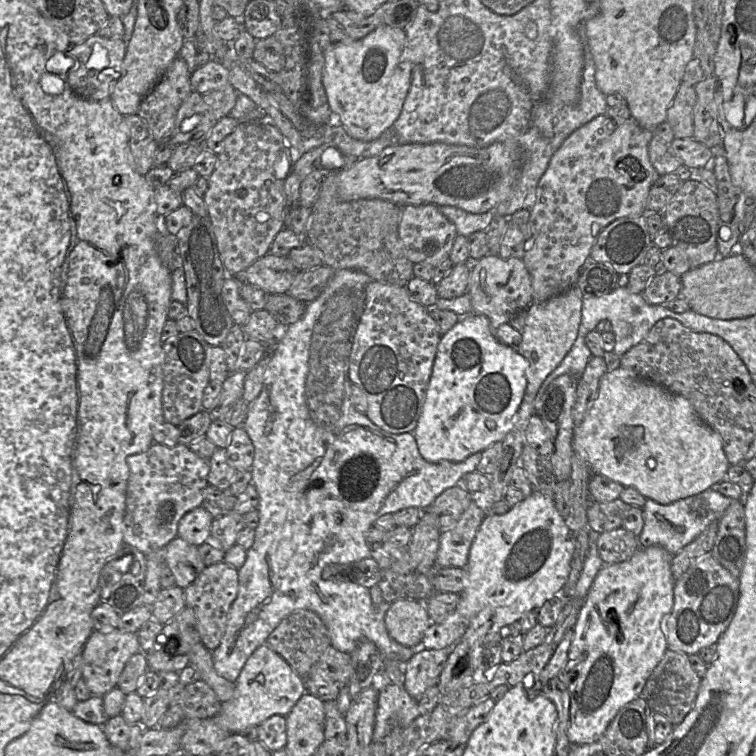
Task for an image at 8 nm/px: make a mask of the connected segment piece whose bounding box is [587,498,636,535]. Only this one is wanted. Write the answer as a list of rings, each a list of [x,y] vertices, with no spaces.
[[[619,498],[606,503],[593,502],[587,509],[589,528],[595,535],[620,528],[623,524],[626,510],[628,510],[630,507],[636,506],[626,504]]]

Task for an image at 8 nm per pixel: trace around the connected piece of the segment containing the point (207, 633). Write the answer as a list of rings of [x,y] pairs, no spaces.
[[[224,561],[204,567],[198,577],[184,589],[185,605],[193,610],[197,618],[201,643],[210,651],[215,650],[221,642],[237,591],[238,569]]]

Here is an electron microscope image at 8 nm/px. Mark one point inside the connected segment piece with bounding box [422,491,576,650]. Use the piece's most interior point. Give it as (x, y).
(517, 561)

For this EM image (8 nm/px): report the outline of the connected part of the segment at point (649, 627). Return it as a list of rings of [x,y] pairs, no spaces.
[[[660,546],[640,547],[629,560],[616,564],[604,564],[596,575],[575,623],[573,629],[574,638],[569,649],[569,661],[566,665],[566,672],[570,677],[570,720],[567,728],[567,737],[571,744],[582,745],[598,742],[618,711],[626,704],[641,697],[647,680],[668,650],[666,620],[673,608],[675,587],[675,579],[671,572],[672,557],[669,552]]]

